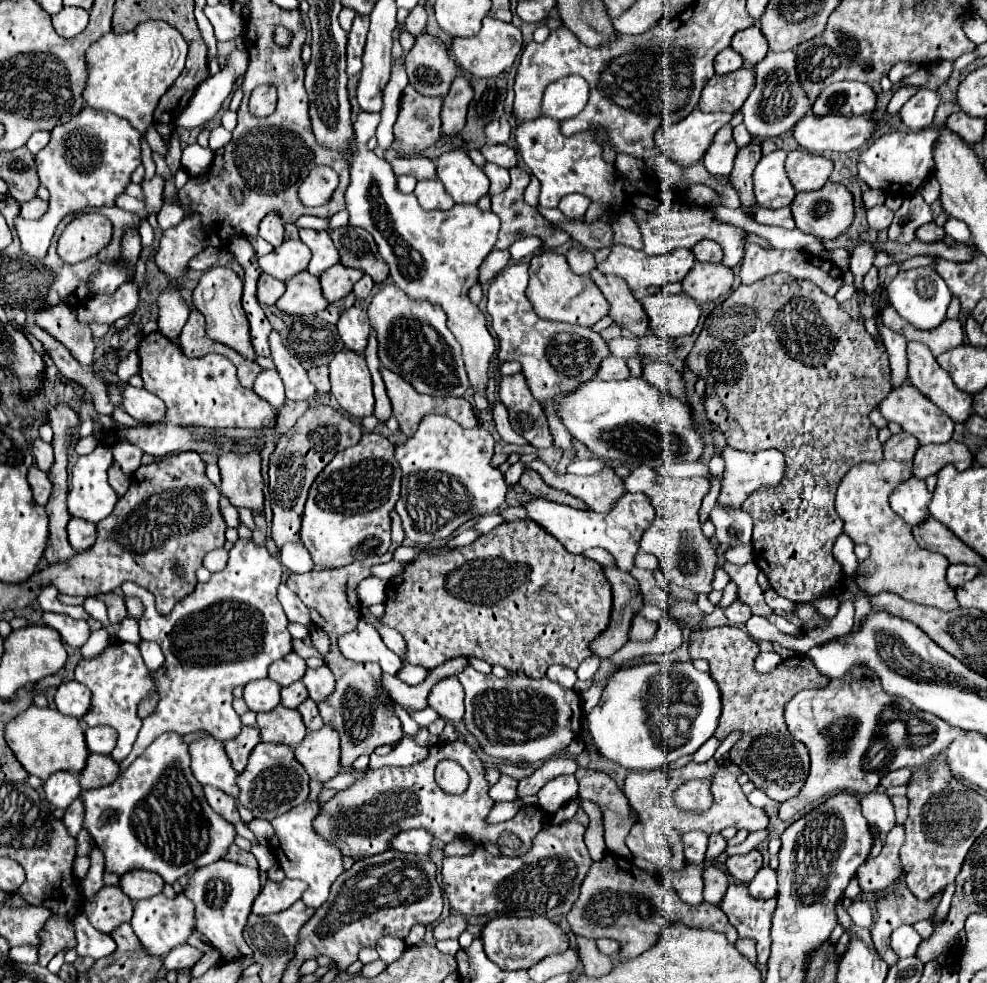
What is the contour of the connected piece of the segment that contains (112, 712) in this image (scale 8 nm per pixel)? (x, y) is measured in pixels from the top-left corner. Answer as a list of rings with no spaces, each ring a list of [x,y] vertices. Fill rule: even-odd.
[[[111,640],[111,644],[99,656],[95,656],[95,658],[81,656],[81,660],[75,668],[75,680],[85,684],[93,694],[91,708],[83,716],[83,722],[87,726],[101,726],[101,724],[113,726],[117,730],[119,738],[117,738],[115,752],[111,752],[111,756],[117,762],[123,762],[129,756],[131,746],[141,728],[141,718],[137,714],[139,704],[157,692],[155,680],[151,678],[151,672],[141,658],[139,646],[129,644],[129,642]]]

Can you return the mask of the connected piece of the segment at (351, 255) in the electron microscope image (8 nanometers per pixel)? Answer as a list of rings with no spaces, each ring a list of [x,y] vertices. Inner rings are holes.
[[[355,226],[335,228],[331,232],[331,240],[335,242],[341,254],[343,266],[363,270],[373,278],[373,282],[385,282],[389,278],[387,262],[379,256],[375,240],[371,240],[367,230]]]

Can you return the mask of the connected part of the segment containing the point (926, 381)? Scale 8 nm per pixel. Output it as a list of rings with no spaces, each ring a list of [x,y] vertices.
[[[909,342],[907,358],[909,382],[955,422],[967,420],[971,414],[971,396],[953,384],[951,376],[937,364],[931,350],[921,342]]]

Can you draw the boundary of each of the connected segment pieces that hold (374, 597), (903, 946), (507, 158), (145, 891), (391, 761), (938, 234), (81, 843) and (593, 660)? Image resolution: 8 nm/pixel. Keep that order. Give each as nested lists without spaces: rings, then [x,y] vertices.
[[[369,576],[357,586],[357,594],[359,594],[359,600],[365,608],[371,604],[385,602],[385,580]]]
[[[901,926],[891,934],[891,948],[899,958],[913,956],[917,952],[919,942],[921,942],[921,936],[915,932],[913,926]]]
[[[485,144],[481,148],[481,154],[485,156],[487,162],[493,162],[497,166],[503,166],[503,168],[513,168],[517,166],[517,152],[513,150],[513,146],[495,146],[495,144]]]
[[[131,870],[131,872],[125,872],[121,876],[119,886],[131,900],[145,900],[145,898],[151,898],[155,894],[161,894],[165,882],[155,872]]]
[[[403,737],[398,746],[388,755],[379,756],[375,753],[370,755],[369,768],[381,768],[383,766],[406,767],[417,762],[427,760],[429,750],[417,746],[415,741]]]
[[[935,222],[923,224],[915,230],[915,238],[921,242],[939,242],[945,236],[945,230],[941,226],[937,226]]]
[[[79,832],[77,834],[77,856],[89,856],[93,850],[93,840],[91,836],[87,836],[87,832]]]
[[[592,655],[587,658],[587,662],[583,662],[577,670],[577,677],[580,680],[589,680],[595,676],[595,672],[599,670],[599,664],[601,664],[601,658],[597,658],[596,655]]]

